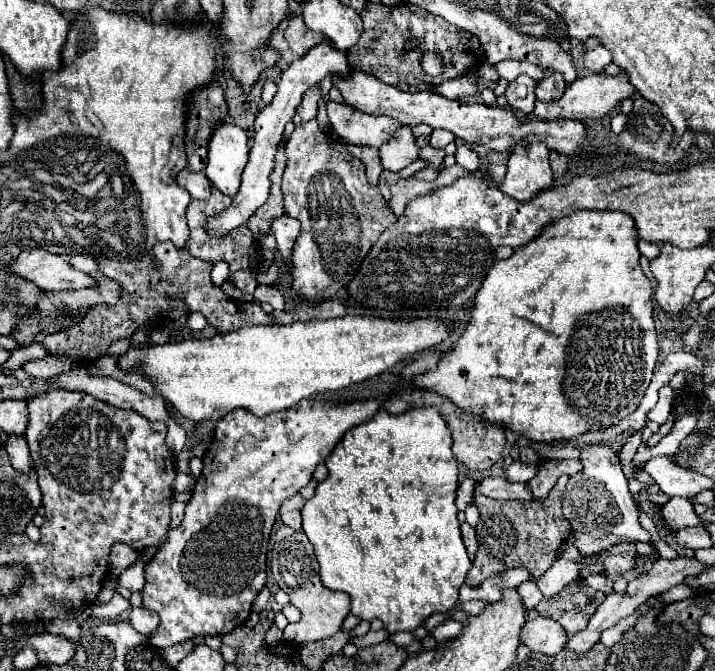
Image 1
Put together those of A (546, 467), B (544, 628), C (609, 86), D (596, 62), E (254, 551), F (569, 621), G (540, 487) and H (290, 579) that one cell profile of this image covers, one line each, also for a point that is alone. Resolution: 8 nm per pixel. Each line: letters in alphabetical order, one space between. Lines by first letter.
A G
B
C
D
E
F
H

